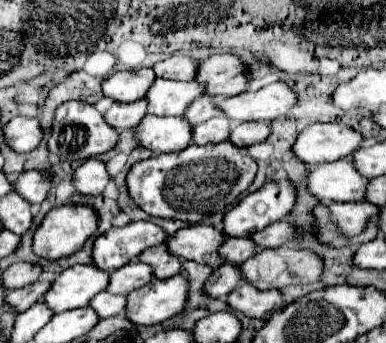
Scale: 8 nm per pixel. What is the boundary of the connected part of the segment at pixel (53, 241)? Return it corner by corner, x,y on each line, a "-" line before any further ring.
70,204
70,206
58,206
50,210
42,224
34,230
34,240
32,240
32,250
36,256
46,258
46,260
60,260
62,256
70,256
76,250
82,248
82,244
96,232
96,222
98,216
90,206
82,204

